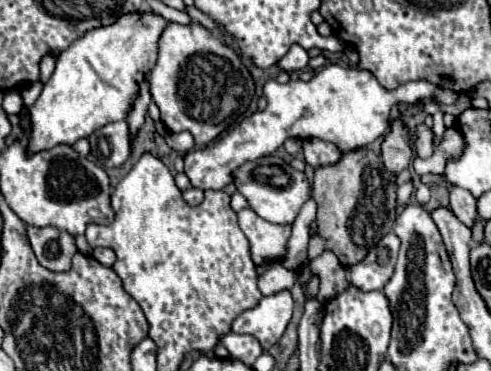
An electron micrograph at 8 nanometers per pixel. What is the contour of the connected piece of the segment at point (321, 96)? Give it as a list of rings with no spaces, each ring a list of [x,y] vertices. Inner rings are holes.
[[[326,65],[316,71],[310,81],[288,81],[278,83],[276,79],[266,81],[264,97],[268,105],[262,111],[250,113],[240,125],[232,127],[222,139],[216,139],[210,147],[196,149],[184,157],[184,173],[196,189],[224,189],[232,183],[232,171],[260,157],[274,153],[290,137],[308,139],[318,137],[334,143],[340,151],[354,151],[364,147],[386,133],[390,109],[396,103],[416,103],[434,93],[430,81],[410,81],[394,91],[386,91],[370,71],[358,67]]]

